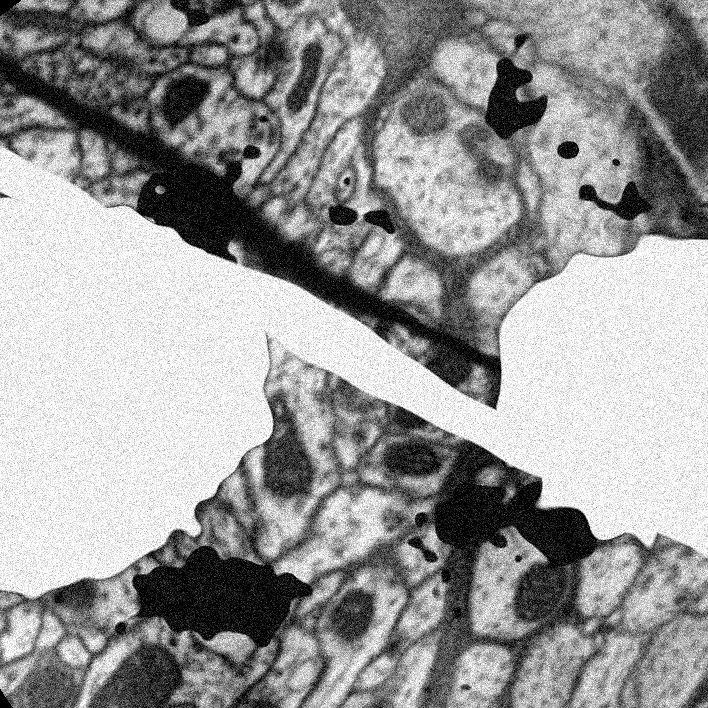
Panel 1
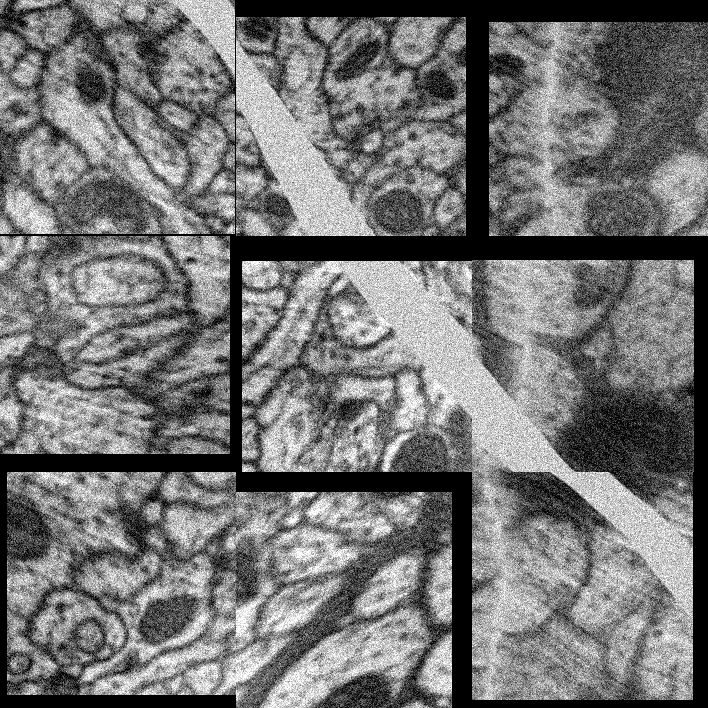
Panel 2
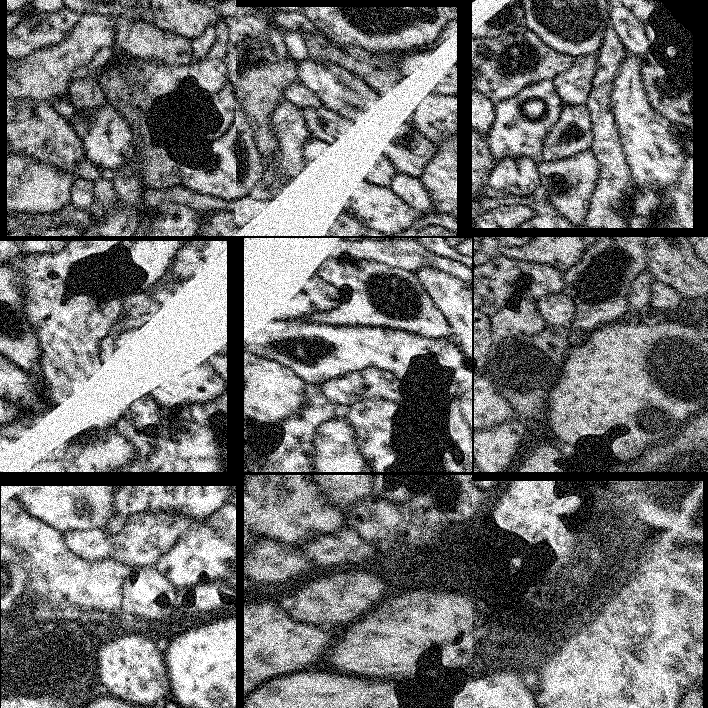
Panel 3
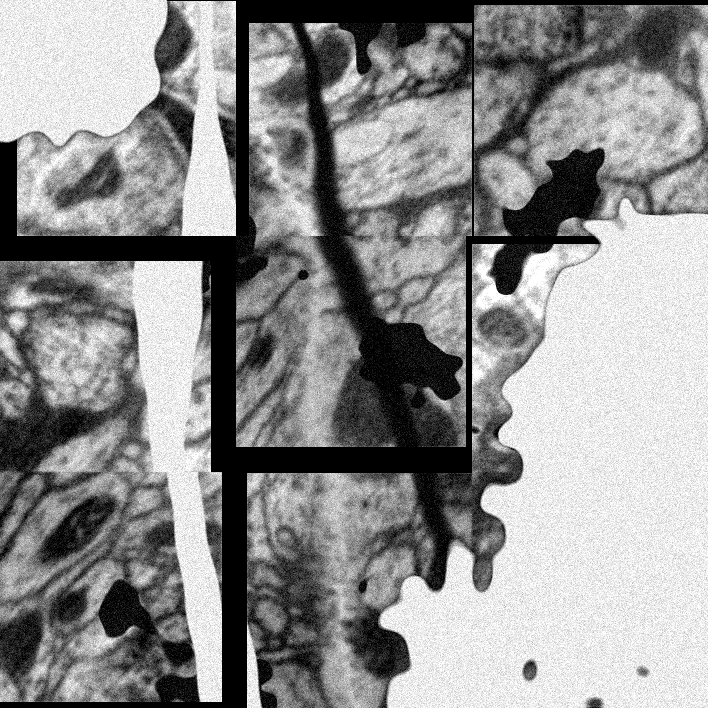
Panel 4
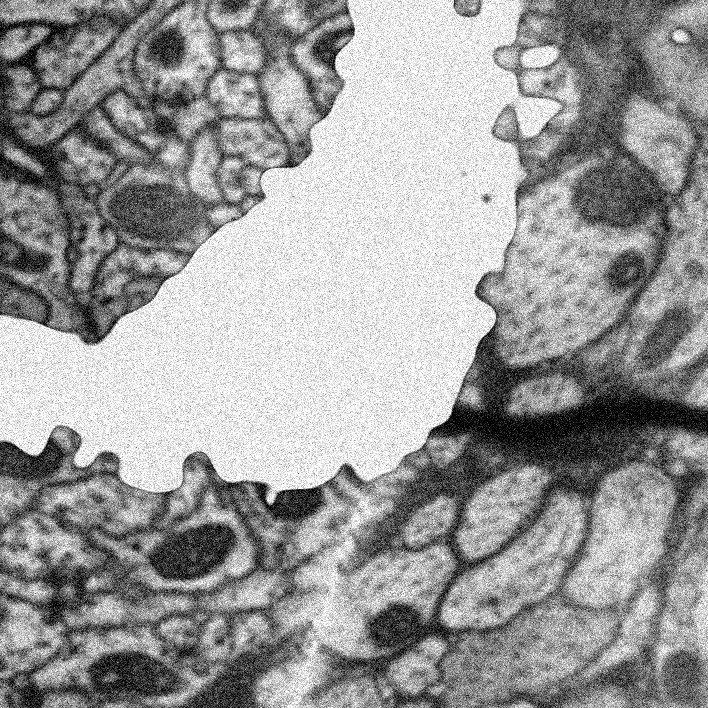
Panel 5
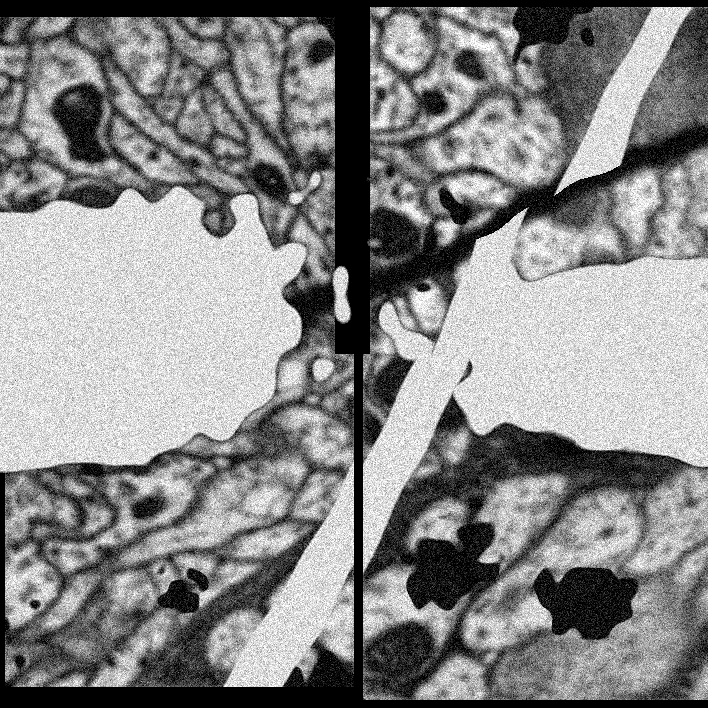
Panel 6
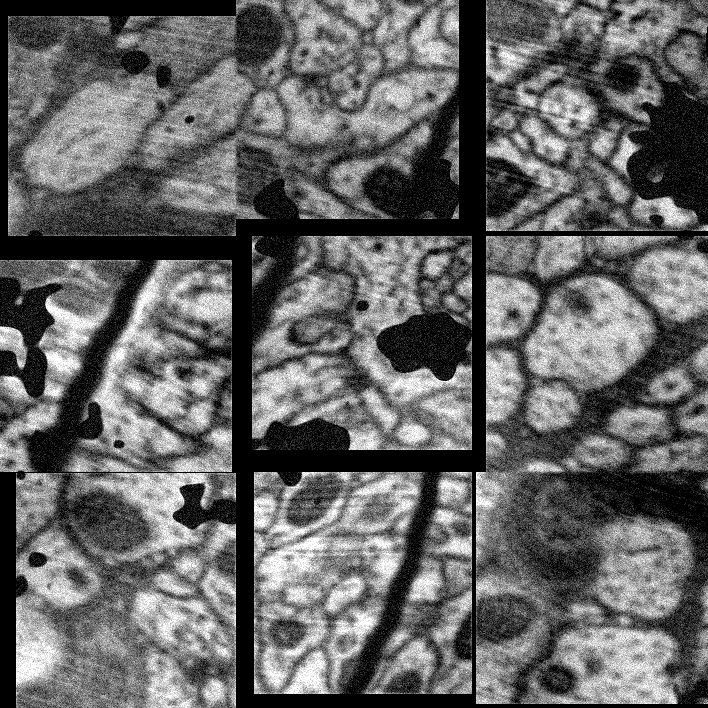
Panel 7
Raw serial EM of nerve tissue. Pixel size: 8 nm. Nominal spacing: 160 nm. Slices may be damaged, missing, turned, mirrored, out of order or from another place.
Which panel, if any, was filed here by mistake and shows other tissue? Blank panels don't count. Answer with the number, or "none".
4

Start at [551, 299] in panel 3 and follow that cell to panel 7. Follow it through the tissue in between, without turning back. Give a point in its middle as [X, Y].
[259, 510]

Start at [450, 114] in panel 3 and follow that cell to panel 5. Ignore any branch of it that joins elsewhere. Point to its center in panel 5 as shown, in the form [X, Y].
[232, 95]

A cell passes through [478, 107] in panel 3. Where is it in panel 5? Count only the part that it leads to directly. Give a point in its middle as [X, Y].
[241, 51]

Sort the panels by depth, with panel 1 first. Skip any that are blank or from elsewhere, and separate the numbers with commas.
1, 6, 2, 5, 7, 3

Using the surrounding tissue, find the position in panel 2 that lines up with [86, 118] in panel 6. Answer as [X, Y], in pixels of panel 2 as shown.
[91, 95]

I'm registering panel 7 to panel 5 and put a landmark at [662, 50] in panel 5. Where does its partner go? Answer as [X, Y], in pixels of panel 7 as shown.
[46, 635]

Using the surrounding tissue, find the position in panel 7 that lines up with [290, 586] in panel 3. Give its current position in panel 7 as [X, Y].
[577, 406]

